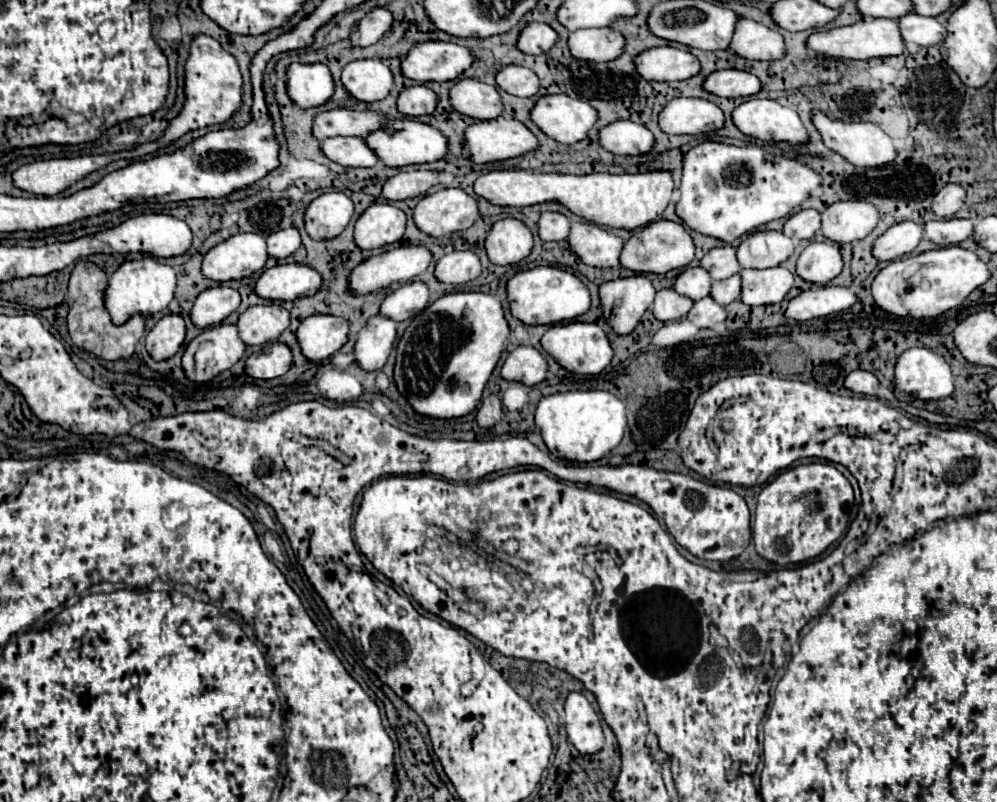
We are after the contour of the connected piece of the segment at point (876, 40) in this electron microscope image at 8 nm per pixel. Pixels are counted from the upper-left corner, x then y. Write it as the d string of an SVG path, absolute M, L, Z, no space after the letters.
M876 18L876 20L862 20L852 26L834 28L830 32L816 32L808 38L808 46L820 50L830 58L854 58L854 60L868 60L868 58L884 58L884 56L900 56L904 52L904 38L900 36L898 20Z

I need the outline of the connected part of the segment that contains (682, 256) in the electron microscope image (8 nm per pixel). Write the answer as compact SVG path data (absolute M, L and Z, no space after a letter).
M658 220L642 230L634 232L626 244L624 252L620 254L620 264L622 268L634 270L634 272L654 272L654 274L664 274L674 268L684 268L692 262L694 258L694 242L690 234L684 230L682 224L670 222L670 220Z

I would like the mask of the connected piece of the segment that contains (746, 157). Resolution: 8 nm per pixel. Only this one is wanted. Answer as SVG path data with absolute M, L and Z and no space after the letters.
M708 140L684 156L676 214L694 232L734 242L762 224L788 218L794 208L808 198L810 190L820 186L820 180L822 178L808 166L768 154L760 146L730 146Z

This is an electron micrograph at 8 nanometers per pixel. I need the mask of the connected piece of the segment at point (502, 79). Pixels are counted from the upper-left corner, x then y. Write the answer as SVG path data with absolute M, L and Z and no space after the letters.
M504 66L498 72L496 82L502 90L520 98L532 98L540 90L540 78L524 66Z

